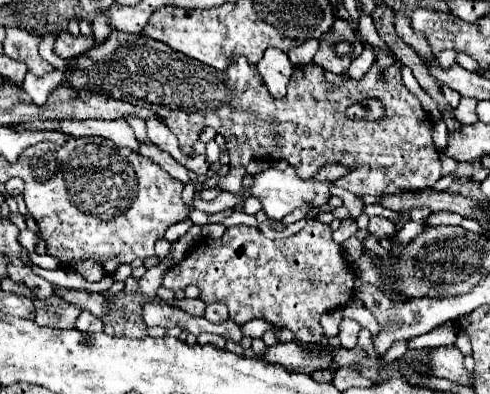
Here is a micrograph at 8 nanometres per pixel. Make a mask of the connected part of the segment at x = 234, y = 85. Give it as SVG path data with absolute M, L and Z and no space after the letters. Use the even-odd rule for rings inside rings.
M113 31L111 37L89 49L87 53L71 59L77 63L75 69L67 69L69 83L79 89L97 89L105 95L113 95L115 99L127 101L137 107L153 109L159 119L177 135L179 147L185 157L193 153L193 145L199 139L199 133L205 125L213 127L219 135L225 137L231 165L247 165L251 159L285 159L299 171L301 179L309 179L319 171L319 167L327 163L343 163L351 167L351 171L339 179L339 187L357 193L357 195L393 195L411 189L425 189L431 187L437 179L441 179L441 161L435 155L431 129L433 119L427 111L421 109L419 99L409 93L409 89L401 81L401 69L391 67L387 71L379 71L379 67L371 67L363 79L355 81L349 79L343 85L333 85L325 79L323 67L309 63L309 65L296 66L289 91L283 99L273 99L257 71L245 57L239 57L239 81L231 79L229 71L215 71L191 59L179 51L171 51L171 47L163 43L155 43L153 39L143 39L141 35L127 35L121 31ZM367 99L377 99L385 107L385 115L379 121L369 119L349 119L345 115L349 105L365 103Z

